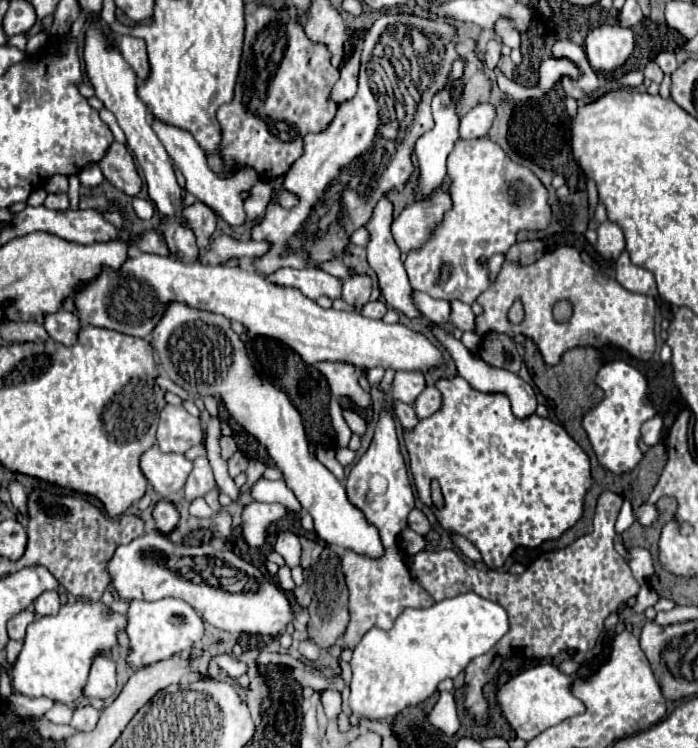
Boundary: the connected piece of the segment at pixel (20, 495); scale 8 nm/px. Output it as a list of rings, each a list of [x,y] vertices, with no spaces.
[[[19,482],[11,484],[11,502],[13,502],[13,506],[19,510],[19,514],[21,514],[23,518],[27,518],[27,506],[25,506],[25,498],[27,498],[27,494],[25,494],[23,486],[21,486]]]

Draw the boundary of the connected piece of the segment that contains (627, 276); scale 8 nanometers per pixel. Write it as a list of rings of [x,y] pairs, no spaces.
[[[623,252],[619,256],[619,260],[615,262],[615,270],[617,270],[617,282],[629,290],[629,292],[639,292],[645,296],[657,296],[657,286],[655,286],[655,278],[649,270],[635,266],[629,260],[629,254]]]

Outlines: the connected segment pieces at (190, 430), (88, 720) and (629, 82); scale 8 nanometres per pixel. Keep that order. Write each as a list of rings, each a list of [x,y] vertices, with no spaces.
[[[167,404],[161,410],[159,428],[157,428],[157,444],[161,452],[183,454],[187,448],[201,444],[203,432],[197,416],[191,416],[183,406]]]
[[[81,706],[81,708],[75,708],[71,726],[73,726],[75,730],[89,732],[89,730],[95,728],[97,720],[99,720],[99,710],[95,710],[93,706]]]
[[[641,70],[631,71],[625,74],[621,78],[621,84],[622,84],[622,87],[624,88],[625,86],[631,87],[631,88],[637,87],[641,85],[643,81],[644,81],[644,75]]]

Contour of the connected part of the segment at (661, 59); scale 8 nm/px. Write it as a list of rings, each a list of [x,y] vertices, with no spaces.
[[[661,52],[661,54],[655,58],[655,62],[661,66],[661,70],[663,70],[665,74],[675,72],[675,68],[677,68],[677,58],[675,58],[673,52]]]

